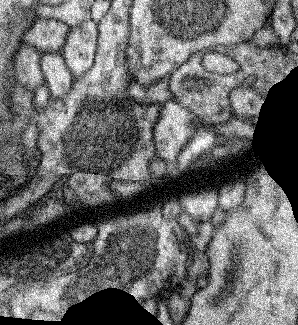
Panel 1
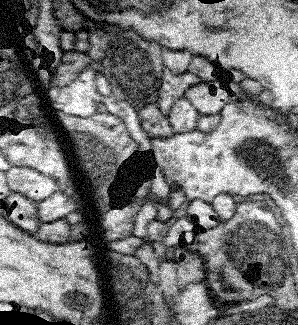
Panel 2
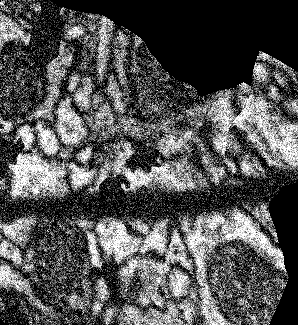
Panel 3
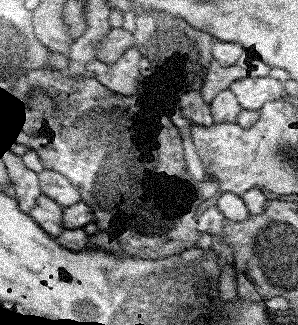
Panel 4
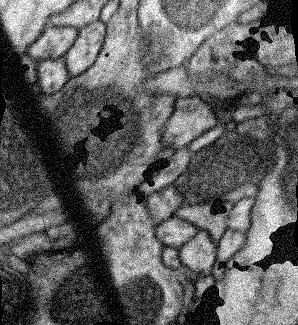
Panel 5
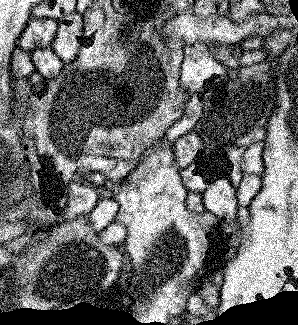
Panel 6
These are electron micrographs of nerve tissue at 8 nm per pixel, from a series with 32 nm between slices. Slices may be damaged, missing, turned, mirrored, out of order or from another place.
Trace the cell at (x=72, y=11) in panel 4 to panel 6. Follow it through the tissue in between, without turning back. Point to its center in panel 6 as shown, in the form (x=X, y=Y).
(x=250, y=7)

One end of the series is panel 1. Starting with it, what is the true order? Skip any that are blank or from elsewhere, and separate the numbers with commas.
1, 3, 5, 6, 2, 4

